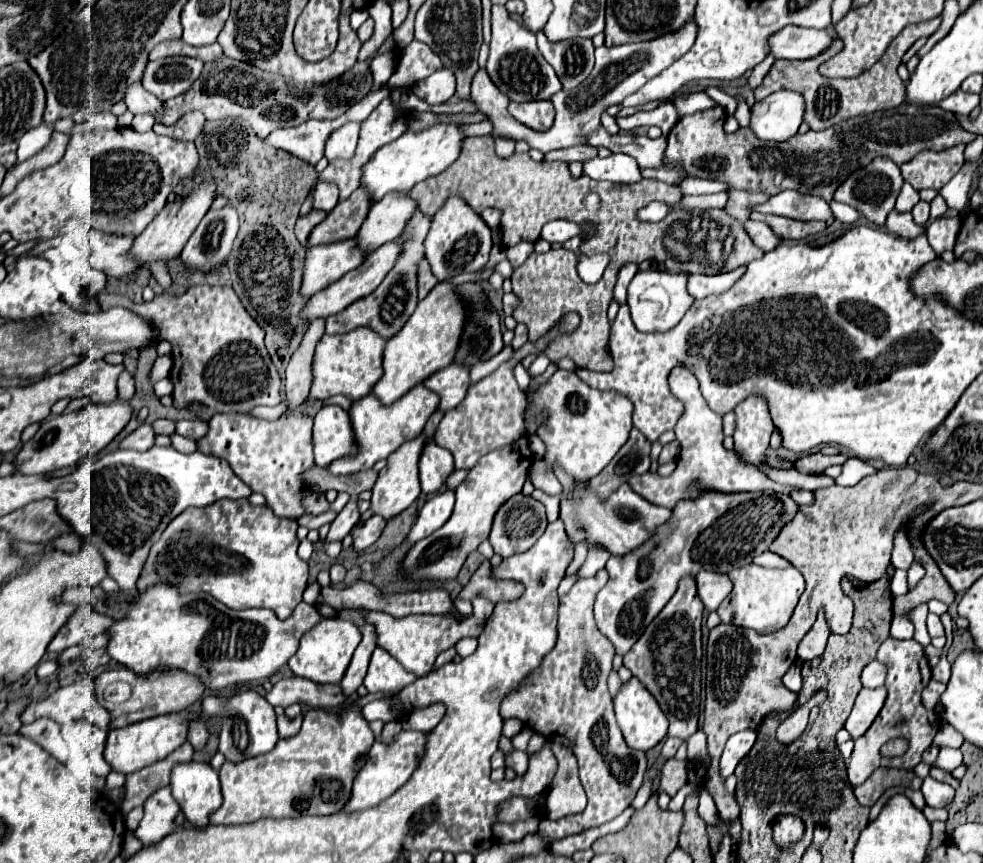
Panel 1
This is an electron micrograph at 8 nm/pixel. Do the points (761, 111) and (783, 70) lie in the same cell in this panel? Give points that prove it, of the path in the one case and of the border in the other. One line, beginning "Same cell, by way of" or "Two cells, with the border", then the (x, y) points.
Two cells, with the border (756, 101), (764, 100), (770, 94), (780, 90), (793, 90), (795, 93), (803, 96), (805, 102), (803, 121)

